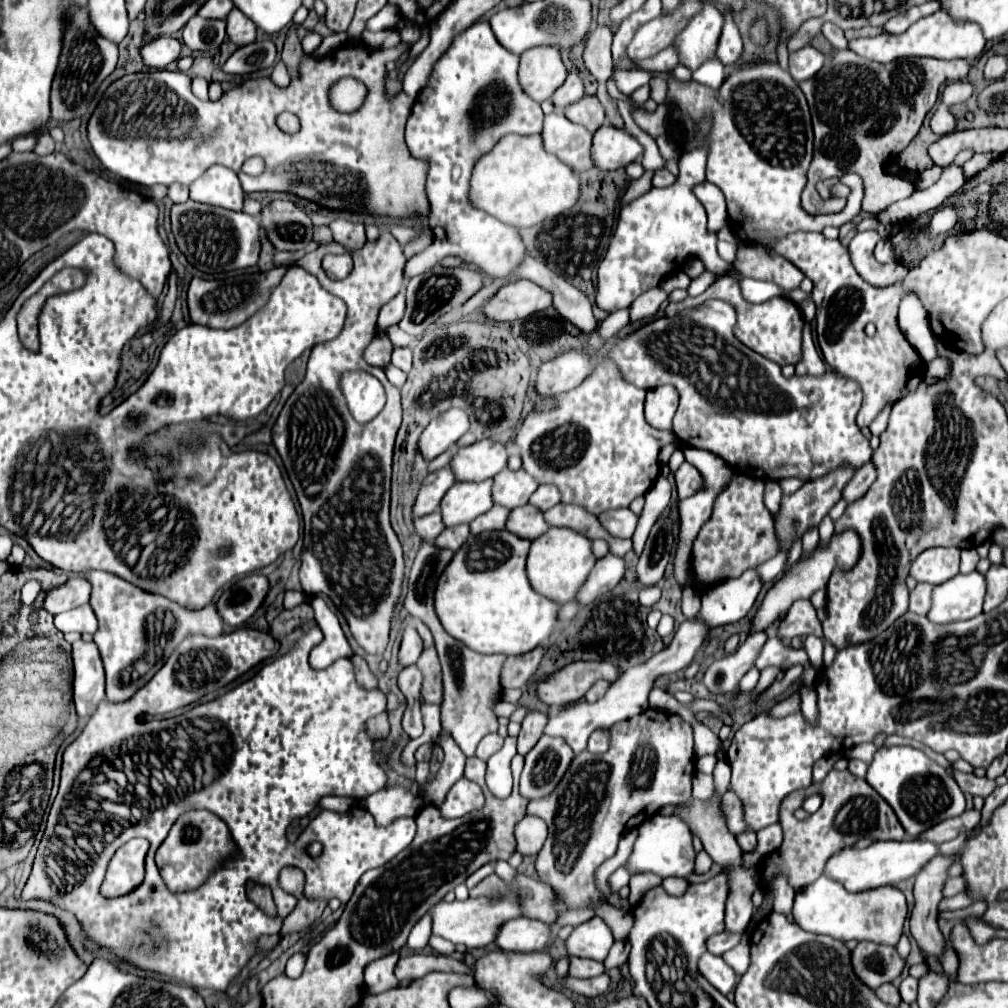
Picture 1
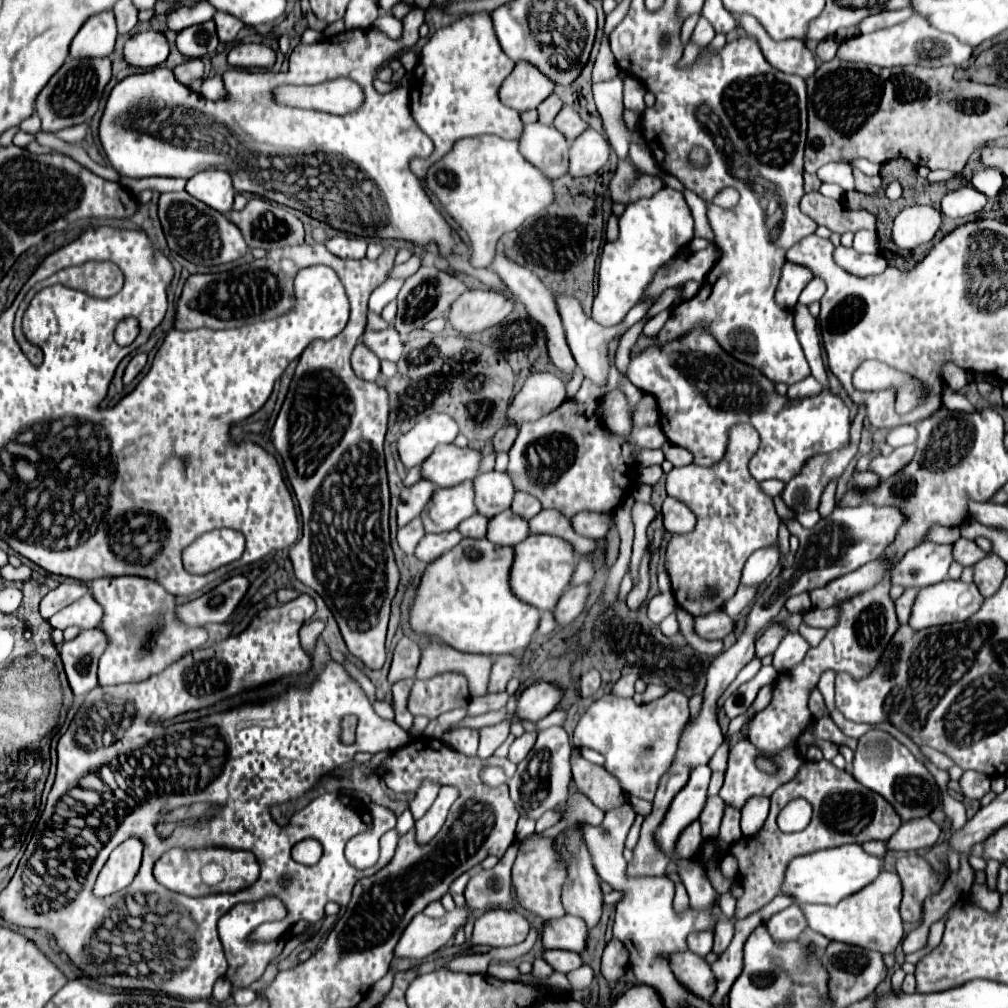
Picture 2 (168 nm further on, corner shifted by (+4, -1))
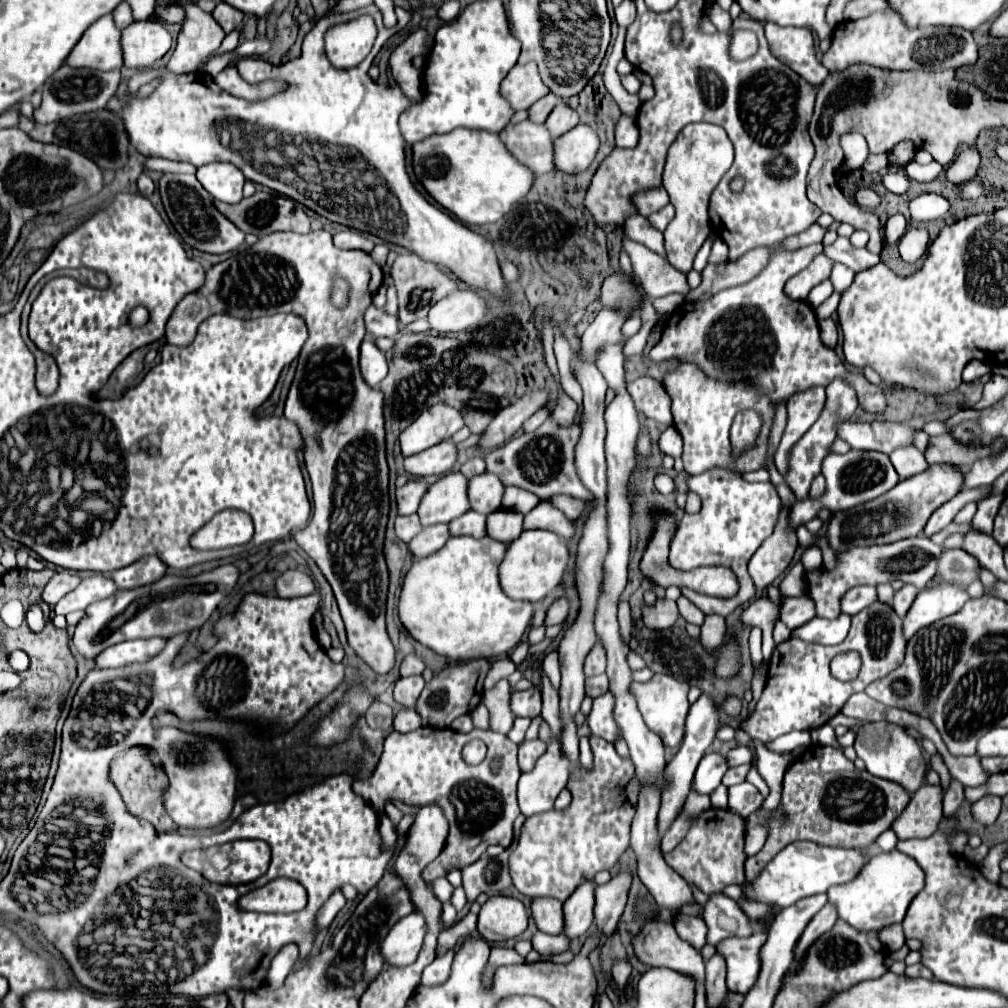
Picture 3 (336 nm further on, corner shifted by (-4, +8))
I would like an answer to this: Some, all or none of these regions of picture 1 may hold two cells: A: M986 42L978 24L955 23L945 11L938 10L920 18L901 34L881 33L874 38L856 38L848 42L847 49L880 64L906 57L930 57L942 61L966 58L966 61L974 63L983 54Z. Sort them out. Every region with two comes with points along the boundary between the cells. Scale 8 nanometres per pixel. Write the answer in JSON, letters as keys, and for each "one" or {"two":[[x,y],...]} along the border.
{"A":"one"}

